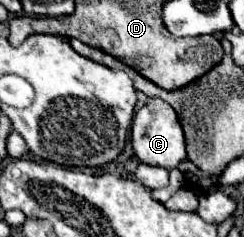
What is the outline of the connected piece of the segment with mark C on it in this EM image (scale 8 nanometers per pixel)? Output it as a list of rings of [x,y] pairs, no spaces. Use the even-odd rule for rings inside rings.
[[[151,99],[147,105],[137,109],[131,125],[131,141],[133,153],[141,163],[157,165],[163,169],[175,169],[179,161],[185,159],[185,139],[177,113],[161,99]]]

